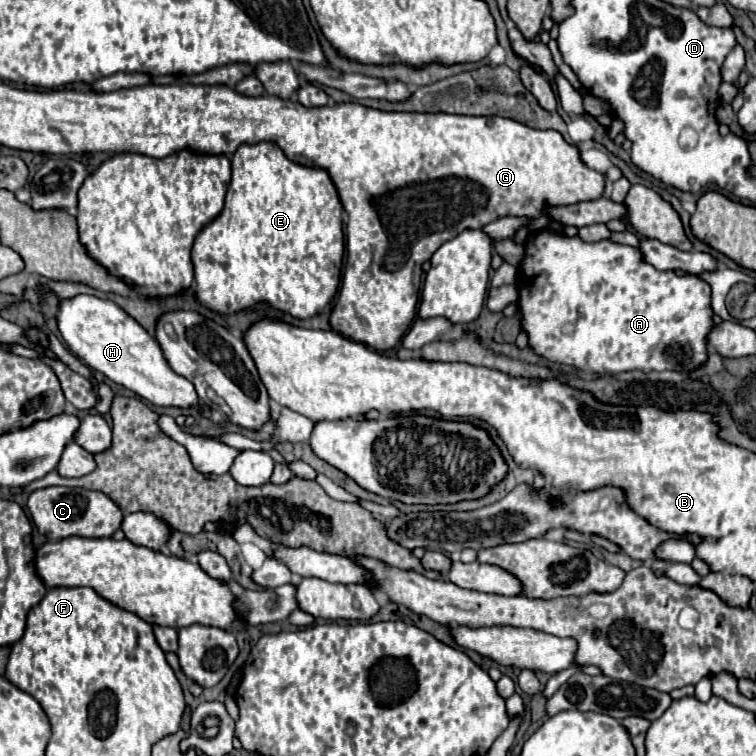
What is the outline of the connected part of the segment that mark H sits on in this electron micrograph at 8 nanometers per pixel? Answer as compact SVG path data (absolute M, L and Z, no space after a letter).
M80 294L72 300L62 300L58 304L58 328L70 350L84 364L102 372L112 382L132 390L140 398L156 406L174 406L184 410L208 408L196 396L194 384L170 368L156 338L150 336L116 302L86 294Z

